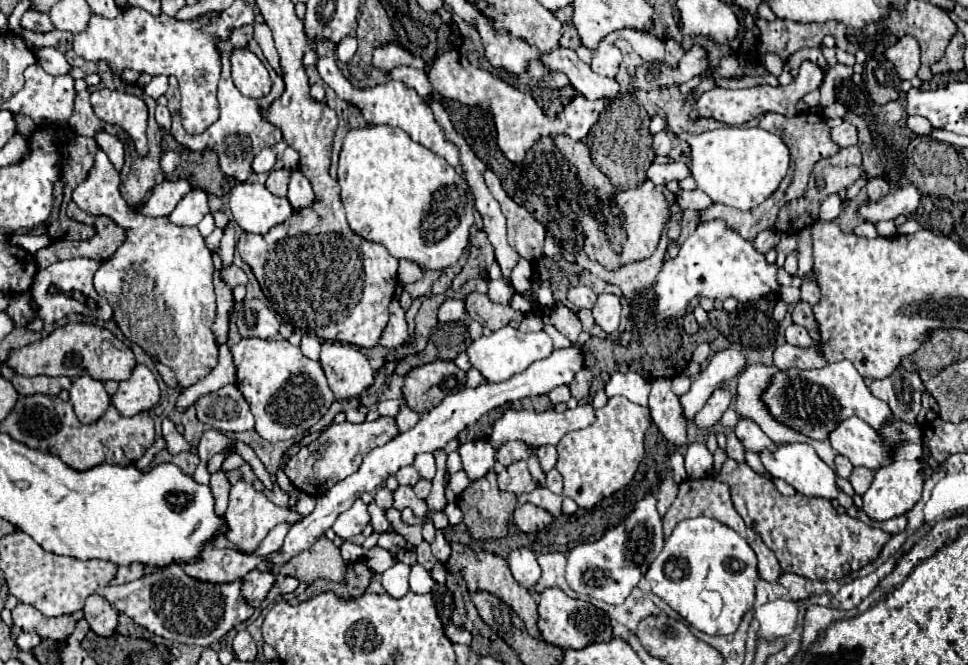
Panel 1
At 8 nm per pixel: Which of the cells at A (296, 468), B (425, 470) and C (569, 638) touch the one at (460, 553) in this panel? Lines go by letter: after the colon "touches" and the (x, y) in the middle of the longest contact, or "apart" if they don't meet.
A: apart
B: apart
C: touches (538, 619)

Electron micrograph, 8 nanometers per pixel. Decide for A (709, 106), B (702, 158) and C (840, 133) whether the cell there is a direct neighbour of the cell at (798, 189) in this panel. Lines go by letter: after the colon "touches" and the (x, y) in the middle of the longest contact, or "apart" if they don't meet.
A: touches (771, 112)
B: touches (779, 137)
C: touches (833, 141)

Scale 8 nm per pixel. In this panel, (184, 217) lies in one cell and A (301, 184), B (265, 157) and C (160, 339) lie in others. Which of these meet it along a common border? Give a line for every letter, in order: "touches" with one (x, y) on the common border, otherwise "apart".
A: apart
B: apart
C: touches (180, 225)

